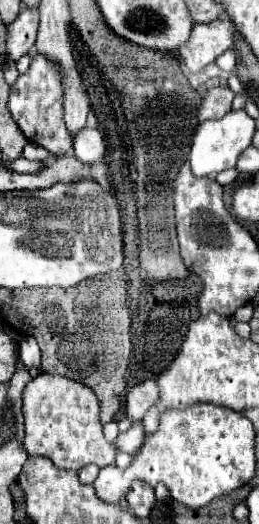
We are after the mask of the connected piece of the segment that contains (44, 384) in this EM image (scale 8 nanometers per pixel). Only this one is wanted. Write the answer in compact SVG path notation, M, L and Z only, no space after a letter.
M40 372L32 378L22 394L24 414L24 440L22 448L28 456L48 456L62 470L80 470L86 464L110 466L114 464L116 450L134 454L144 442L144 428L136 422L128 432L118 434L118 442L108 442L102 434L100 406L96 394L72 378Z

